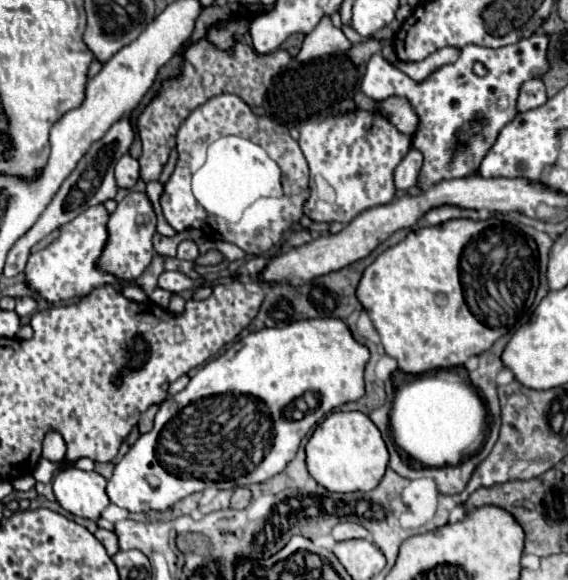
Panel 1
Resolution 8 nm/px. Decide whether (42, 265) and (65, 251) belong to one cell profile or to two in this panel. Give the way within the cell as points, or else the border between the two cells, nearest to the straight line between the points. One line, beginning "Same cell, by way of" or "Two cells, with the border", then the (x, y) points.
Same cell, by way of (41, 267)

